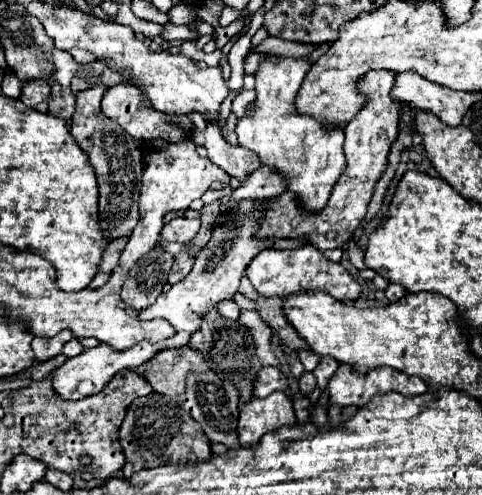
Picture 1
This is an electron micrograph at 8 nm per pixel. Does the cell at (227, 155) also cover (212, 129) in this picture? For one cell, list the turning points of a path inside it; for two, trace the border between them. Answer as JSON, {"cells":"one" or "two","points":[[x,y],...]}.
{"cells":"one","points":[[216,143]]}

